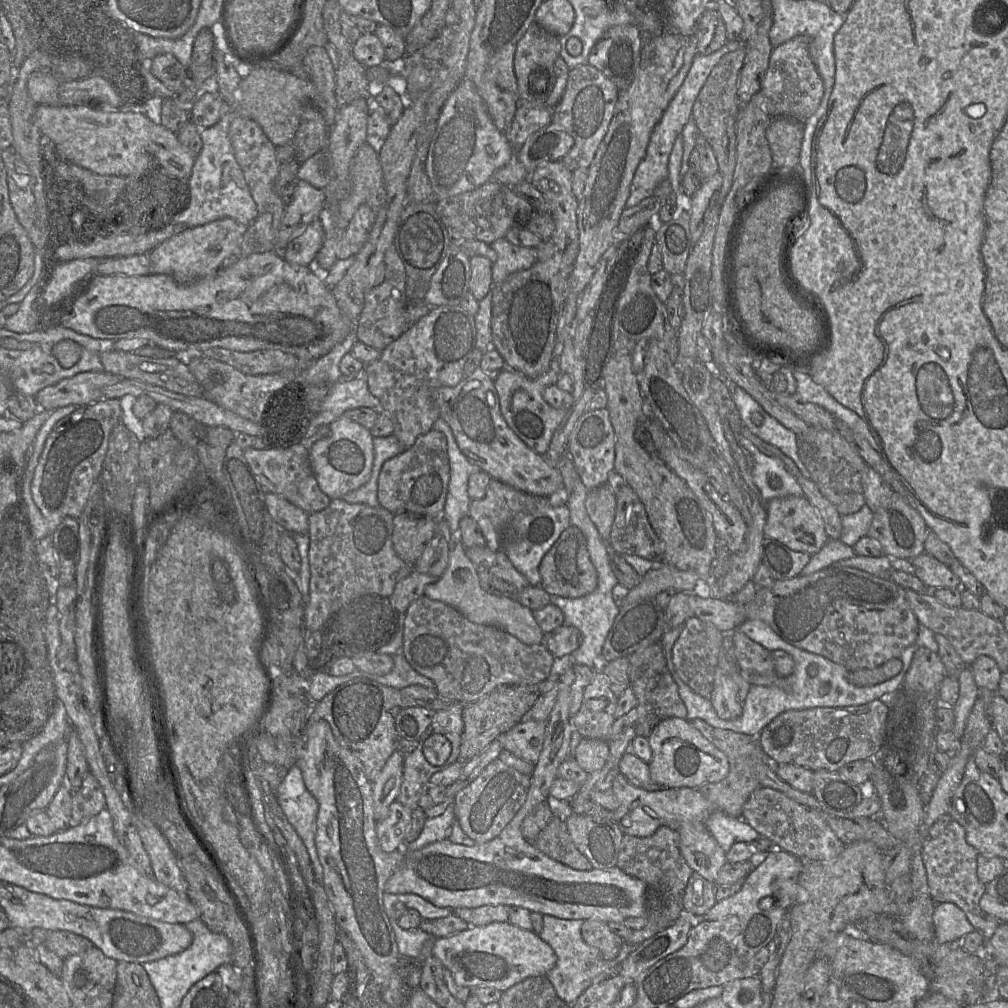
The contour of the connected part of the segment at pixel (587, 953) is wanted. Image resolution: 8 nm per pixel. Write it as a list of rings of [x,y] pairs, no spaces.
[[[544,914],[544,928],[539,936],[547,942],[557,955],[555,966],[547,973],[548,979],[553,984],[556,995],[568,1003],[573,1003],[578,997],[593,984],[594,979],[609,968],[618,966],[623,958],[633,949],[626,942],[622,948],[623,956],[614,960],[605,960],[598,948],[587,944],[581,936],[582,919],[562,919],[552,915]]]

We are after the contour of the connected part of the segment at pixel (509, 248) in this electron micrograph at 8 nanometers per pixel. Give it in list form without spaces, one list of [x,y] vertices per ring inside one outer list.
[[[505,237],[494,241],[490,246],[497,253],[492,268],[493,284],[502,282],[515,272],[529,269],[537,260],[536,247],[516,246]]]

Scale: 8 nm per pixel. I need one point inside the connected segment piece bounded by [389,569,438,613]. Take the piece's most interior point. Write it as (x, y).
(410, 588)

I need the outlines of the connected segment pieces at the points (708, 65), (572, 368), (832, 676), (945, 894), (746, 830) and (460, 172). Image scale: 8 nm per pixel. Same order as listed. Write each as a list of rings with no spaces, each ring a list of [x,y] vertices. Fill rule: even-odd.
[[[741,40],[728,41],[718,51],[702,56],[697,54],[694,58],[692,66],[679,88],[676,95],[673,97],[668,107],[664,111],[660,121],[655,126],[644,159],[638,165],[630,188],[630,195],[626,202],[626,207],[637,205],[643,199],[652,196],[654,189],[663,180],[668,179],[668,163],[671,151],[678,135],[680,135],[686,124],[692,119],[692,109],[694,103],[705,85],[705,82],[710,75],[713,68],[720,62],[720,60],[727,54],[738,50],[743,45]]]
[[[573,338],[564,341],[562,352],[555,356],[552,366],[548,372],[537,378],[528,378],[512,369],[501,370],[494,380],[501,413],[512,431],[535,453],[544,455],[551,443],[552,436],[561,424],[567,410],[556,409],[548,404],[543,396],[543,390],[547,386],[555,385],[562,373],[567,373],[573,379],[573,391],[571,392],[574,401],[578,401],[584,393],[585,359],[578,353],[573,344]]]
[[[747,619],[740,624],[737,629],[744,633],[749,639],[758,643],[763,648],[774,651],[782,650],[789,654],[794,661],[794,670],[788,676],[787,684],[790,691],[784,691],[777,686],[757,686],[751,685],[747,693],[741,715],[733,720],[721,719],[712,706],[711,700],[704,698],[689,688],[677,675],[672,663],[672,647],[678,639],[683,625],[667,629],[660,640],[666,660],[667,667],[672,675],[673,680],[678,686],[680,698],[687,708],[686,719],[702,719],[707,724],[720,729],[731,730],[754,737],[758,737],[763,728],[769,724],[779,714],[789,710],[803,710],[817,707],[847,707],[867,704],[877,699],[892,700],[896,693],[900,691],[902,681],[911,666],[914,653],[919,647],[925,647],[932,652],[938,653],[939,646],[934,638],[934,632],[924,625],[919,625],[918,637],[914,645],[903,650],[900,660],[903,662],[902,670],[895,677],[873,686],[858,687],[851,684],[847,675],[849,671],[842,665],[832,662],[831,660],[806,650],[797,648],[780,638],[769,625],[758,619]],[[821,683],[828,683],[829,690],[825,695],[820,694]]]
[[[951,820],[936,838],[928,838],[922,847],[922,859],[927,873],[931,897],[936,903],[954,903],[962,909],[975,930],[982,933],[988,942],[1000,922],[984,912],[980,899],[986,893],[986,885],[977,876],[977,858],[980,853],[967,843],[962,825]]]
[[[721,810],[712,812],[705,824],[725,852],[737,842],[752,843],[760,836],[743,818],[731,817]]]
[[[463,79],[441,110],[428,150],[426,173],[436,202],[489,182],[497,169],[516,157],[517,149],[511,146],[506,133],[494,124],[475,84],[469,79]]]

